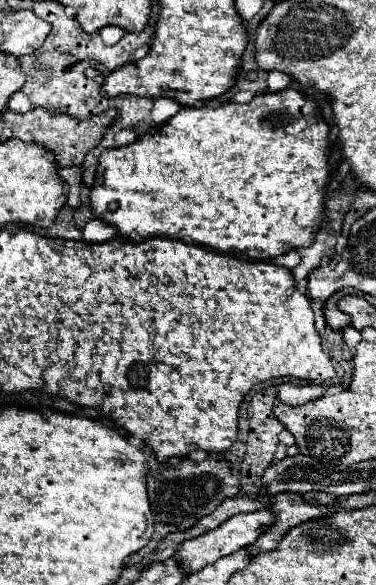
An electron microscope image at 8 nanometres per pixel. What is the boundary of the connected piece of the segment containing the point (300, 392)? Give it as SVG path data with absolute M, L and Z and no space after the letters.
M283 383L279 385L277 399L287 405L303 405L327 393L327 385L297 385L297 383Z

